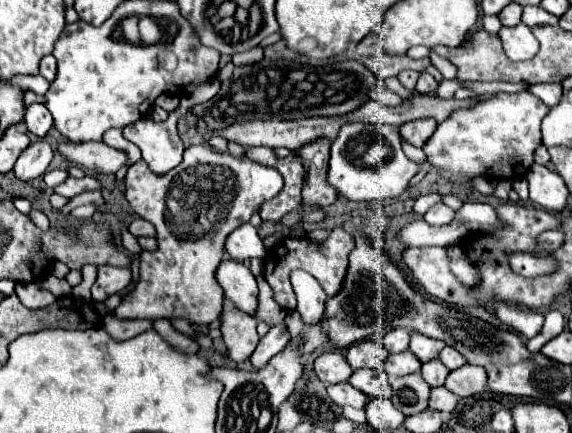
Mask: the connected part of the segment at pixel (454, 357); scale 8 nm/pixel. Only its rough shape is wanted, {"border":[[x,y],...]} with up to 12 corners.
{"border":[[444,346],[440,352],[442,364],[450,370],[466,364],[458,350]]}

